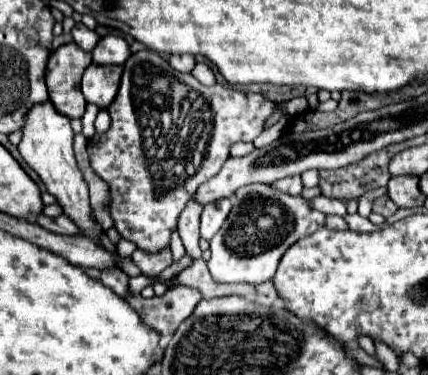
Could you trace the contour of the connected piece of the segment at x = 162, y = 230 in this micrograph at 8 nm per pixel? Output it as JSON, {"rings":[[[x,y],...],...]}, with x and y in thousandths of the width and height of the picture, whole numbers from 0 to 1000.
{"rings":[[[336,131],[308,141],[290,173],[276,253],[252,285],[262,333],[243,360],[234,360],[234,371],[206,381],[215,451],[257,493],[257,568],[285,637],[318,648],[336,675],[393,664],[416,573],[449,531],[458,504],[514,456],[533,424],[542,381],[593,376],[607,360],[612,333],[636,307],[640,285],[645,280],[607,248],[570,248],[514,221],[481,232],[449,200],[425,200],[397,184],[393,163],[364,136]]]}

